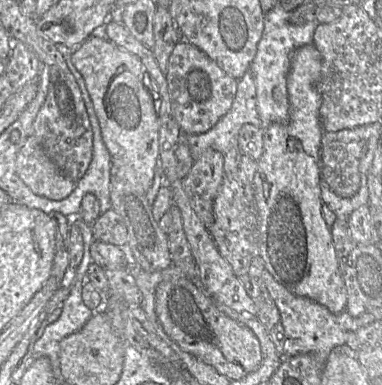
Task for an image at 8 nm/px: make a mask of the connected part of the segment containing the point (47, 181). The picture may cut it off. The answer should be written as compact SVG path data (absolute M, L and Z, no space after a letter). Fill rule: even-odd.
M33 134L17 154L16 172L34 194L50 200L66 198L77 183L60 172Z

